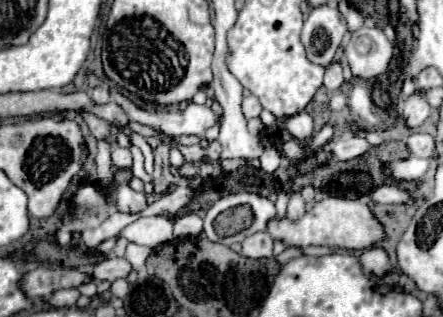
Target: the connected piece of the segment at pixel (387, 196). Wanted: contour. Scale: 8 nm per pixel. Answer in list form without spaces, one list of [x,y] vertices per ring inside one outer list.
[[[397,185],[375,186],[369,196],[371,196],[373,202],[384,205],[413,204],[414,202],[409,192]]]

